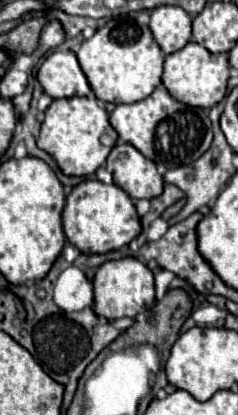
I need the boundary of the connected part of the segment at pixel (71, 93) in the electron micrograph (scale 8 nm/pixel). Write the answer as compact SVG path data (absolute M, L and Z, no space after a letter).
M53 51L37 71L37 81L43 91L53 97L75 97L89 95L91 87L81 71L81 65L73 51Z

